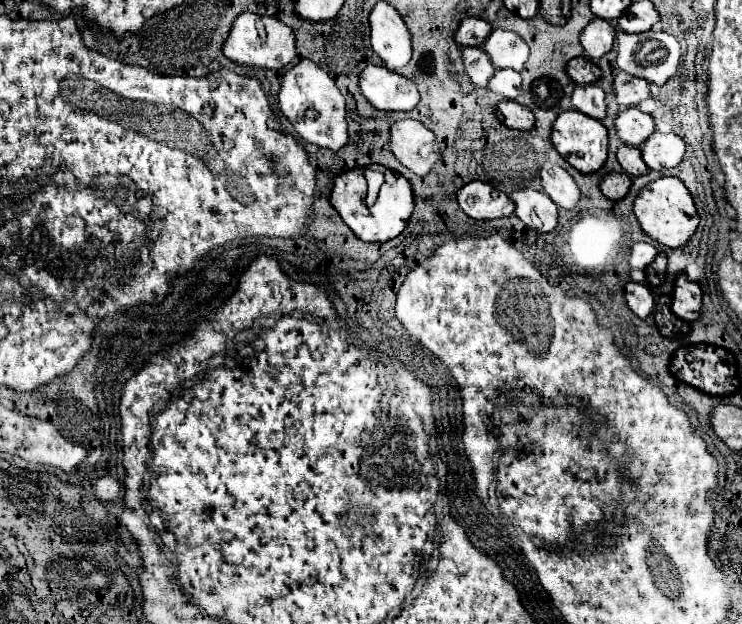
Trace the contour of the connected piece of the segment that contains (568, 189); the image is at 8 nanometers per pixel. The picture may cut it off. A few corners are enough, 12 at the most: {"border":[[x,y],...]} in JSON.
{"border":[[559,165],[541,167],[541,187],[557,207],[573,209],[579,189]]}

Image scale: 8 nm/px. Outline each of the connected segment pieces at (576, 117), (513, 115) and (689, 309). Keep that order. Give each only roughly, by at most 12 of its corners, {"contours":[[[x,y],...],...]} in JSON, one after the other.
{"contours":[[[563,111],[551,143],[577,171],[607,159],[607,129],[579,111]],[[515,101],[495,105],[501,123],[527,131],[533,125],[531,111]],[[677,275],[671,311],[695,321],[701,309],[701,287]]]}

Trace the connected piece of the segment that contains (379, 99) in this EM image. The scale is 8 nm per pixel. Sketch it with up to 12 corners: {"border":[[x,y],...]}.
{"border":[[367,65],[359,91],[379,111],[411,111],[415,83]]}

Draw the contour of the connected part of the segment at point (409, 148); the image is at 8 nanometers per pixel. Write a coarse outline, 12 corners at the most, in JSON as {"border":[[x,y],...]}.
{"border":[[419,121],[389,129],[391,153],[415,175],[427,175],[435,135]]}

